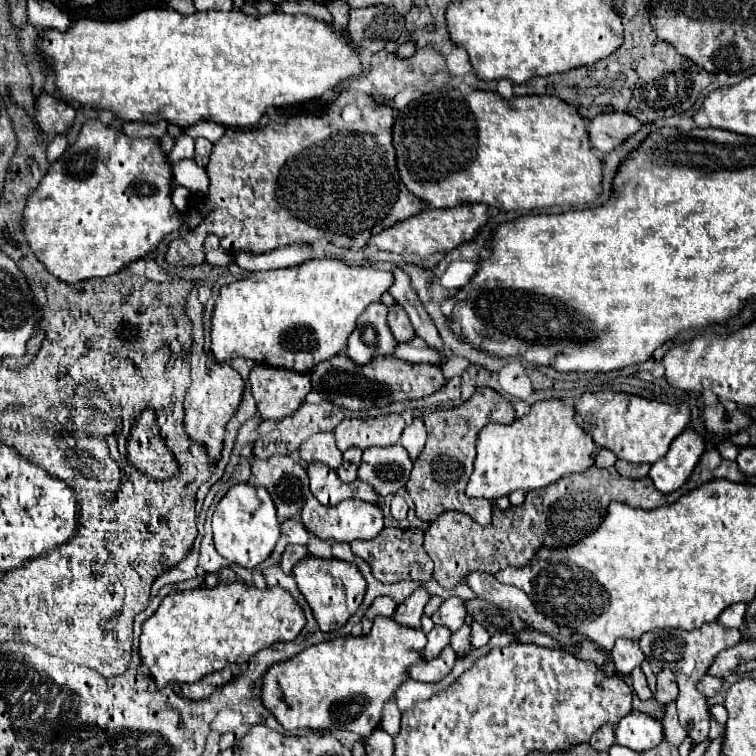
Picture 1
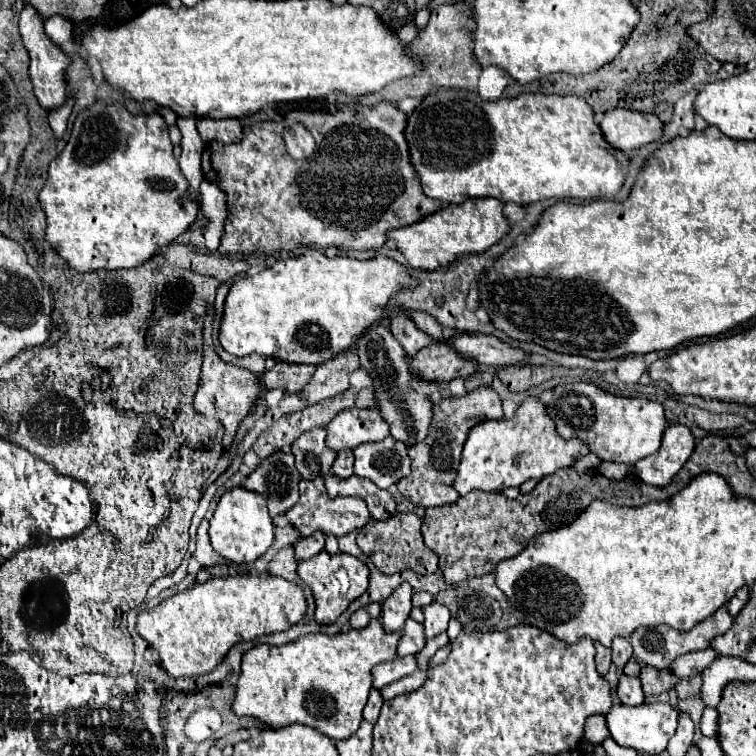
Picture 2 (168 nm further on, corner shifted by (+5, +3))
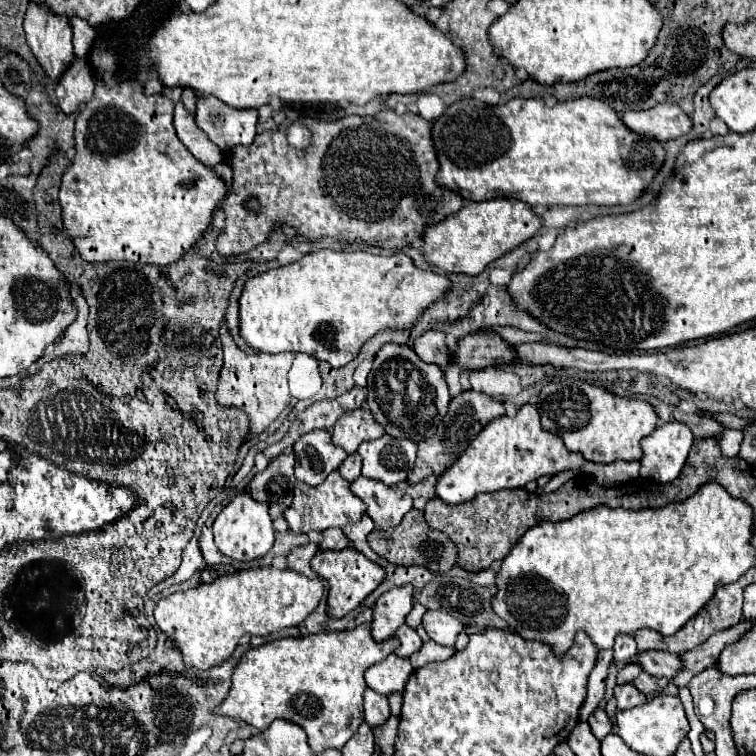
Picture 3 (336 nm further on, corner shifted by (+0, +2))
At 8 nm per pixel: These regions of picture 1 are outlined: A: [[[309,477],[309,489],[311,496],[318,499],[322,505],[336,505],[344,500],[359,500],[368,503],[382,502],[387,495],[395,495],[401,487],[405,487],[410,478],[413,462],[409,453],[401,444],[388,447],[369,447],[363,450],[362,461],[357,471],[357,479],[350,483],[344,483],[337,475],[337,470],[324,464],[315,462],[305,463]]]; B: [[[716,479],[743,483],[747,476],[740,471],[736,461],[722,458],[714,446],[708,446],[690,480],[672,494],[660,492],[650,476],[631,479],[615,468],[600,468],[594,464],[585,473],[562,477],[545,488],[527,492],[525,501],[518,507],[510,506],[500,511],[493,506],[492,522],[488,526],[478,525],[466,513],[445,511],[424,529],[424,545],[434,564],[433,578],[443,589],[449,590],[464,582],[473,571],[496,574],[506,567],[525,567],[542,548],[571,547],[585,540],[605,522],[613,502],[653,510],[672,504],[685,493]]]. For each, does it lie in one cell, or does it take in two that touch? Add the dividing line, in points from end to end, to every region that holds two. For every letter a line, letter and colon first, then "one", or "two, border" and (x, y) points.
A: two, border (357, 478), (364, 480), (381, 499)
B: one

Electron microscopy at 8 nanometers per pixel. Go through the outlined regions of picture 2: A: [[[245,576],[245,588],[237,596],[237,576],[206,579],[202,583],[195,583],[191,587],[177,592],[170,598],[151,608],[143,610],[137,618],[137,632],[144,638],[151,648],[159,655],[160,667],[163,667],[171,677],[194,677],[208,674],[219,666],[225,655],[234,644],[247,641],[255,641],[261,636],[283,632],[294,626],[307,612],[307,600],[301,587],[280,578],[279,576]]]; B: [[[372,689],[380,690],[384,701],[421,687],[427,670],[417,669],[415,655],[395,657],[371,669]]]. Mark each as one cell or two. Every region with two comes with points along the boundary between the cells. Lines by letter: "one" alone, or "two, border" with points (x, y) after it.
A: one
B: two, border (416, 669), (403, 677), (383, 685), (379, 689)

